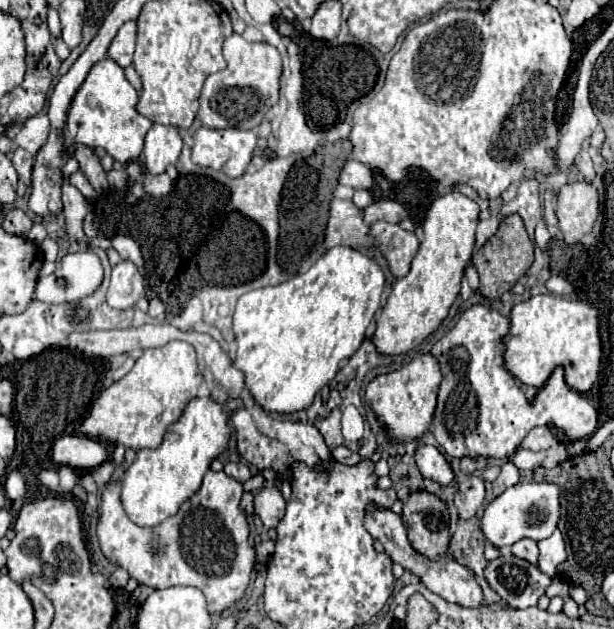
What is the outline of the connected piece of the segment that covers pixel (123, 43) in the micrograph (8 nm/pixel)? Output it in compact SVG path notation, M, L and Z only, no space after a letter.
M127 21L109 47L109 57L113 57L121 67L129 67L133 63L135 53L135 39L137 39L137 21Z

